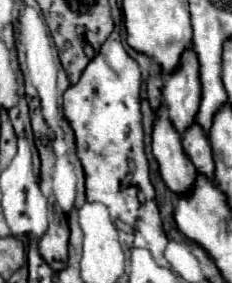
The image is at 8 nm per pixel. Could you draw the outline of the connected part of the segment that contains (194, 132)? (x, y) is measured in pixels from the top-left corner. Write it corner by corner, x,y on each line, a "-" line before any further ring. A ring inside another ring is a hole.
193,124
189,130
183,132
181,140
185,146
185,154
189,154
189,160
197,168
197,174
209,174
209,178
213,178
215,170
213,170
211,146
209,146
209,138
201,130
201,126

